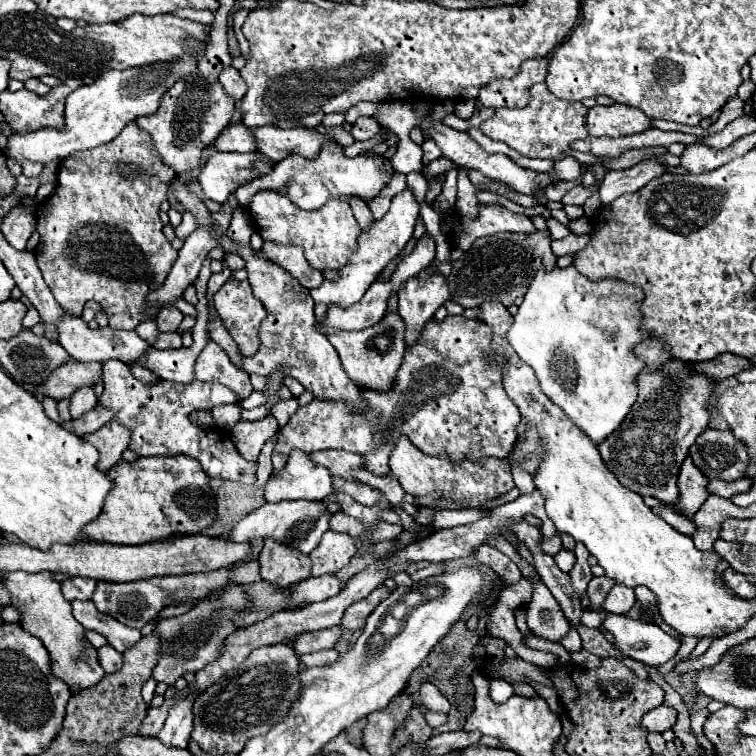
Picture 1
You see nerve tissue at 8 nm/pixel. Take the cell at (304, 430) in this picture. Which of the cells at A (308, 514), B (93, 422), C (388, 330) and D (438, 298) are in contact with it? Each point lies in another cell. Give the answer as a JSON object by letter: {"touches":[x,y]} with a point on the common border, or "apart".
{"A":"apart","B":"apart","C":{"touches":[395,377]},"D":{"touches":[421,334]}}

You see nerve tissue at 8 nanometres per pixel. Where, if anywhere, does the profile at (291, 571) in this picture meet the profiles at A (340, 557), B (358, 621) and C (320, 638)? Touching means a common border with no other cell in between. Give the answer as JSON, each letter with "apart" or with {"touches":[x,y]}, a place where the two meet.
{"A":{"touches":[310,565]},"B":"apart","C":"apart"}

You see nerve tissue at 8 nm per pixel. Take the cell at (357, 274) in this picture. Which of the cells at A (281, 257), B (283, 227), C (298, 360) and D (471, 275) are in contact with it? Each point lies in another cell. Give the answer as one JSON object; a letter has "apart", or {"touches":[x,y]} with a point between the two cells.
{"A":{"touches":[318,286]},"B":{"touches":[352,253]},"C":{"touches":[311,297]},"D":"apart"}

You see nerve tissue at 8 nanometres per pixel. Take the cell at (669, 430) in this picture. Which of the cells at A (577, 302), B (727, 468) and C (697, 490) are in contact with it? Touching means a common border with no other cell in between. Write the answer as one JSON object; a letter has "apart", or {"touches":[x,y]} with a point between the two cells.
{"A":{"touches":[630,409]},"B":{"touches":[695,440]},"C":{"touches":[676,481]}}

